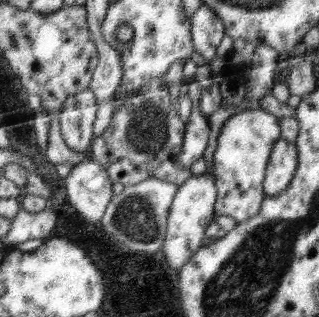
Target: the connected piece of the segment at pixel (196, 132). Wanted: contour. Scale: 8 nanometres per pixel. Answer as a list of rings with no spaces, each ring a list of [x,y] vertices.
[[[195,80],[189,83],[188,95],[192,101],[192,113],[185,129],[182,151],[177,161],[179,166],[185,169],[190,169],[194,161],[203,157],[210,137],[210,123],[206,117],[203,117],[199,108],[201,91],[202,87]]]

